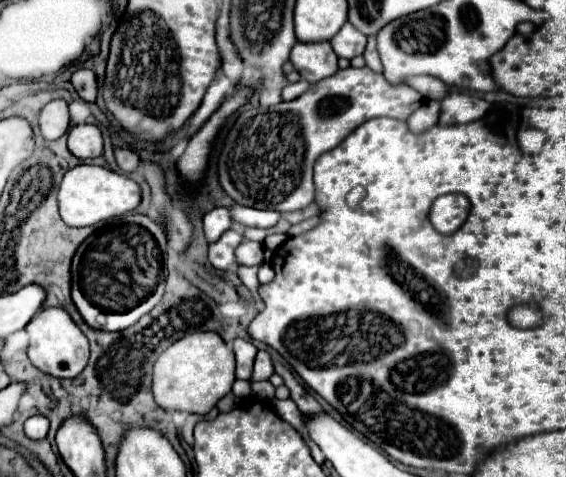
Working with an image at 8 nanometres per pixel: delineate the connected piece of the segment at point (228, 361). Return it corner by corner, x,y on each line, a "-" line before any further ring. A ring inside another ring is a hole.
195,331
167,347
153,369
153,397
165,411
187,411
207,415
235,381
235,357
217,333

